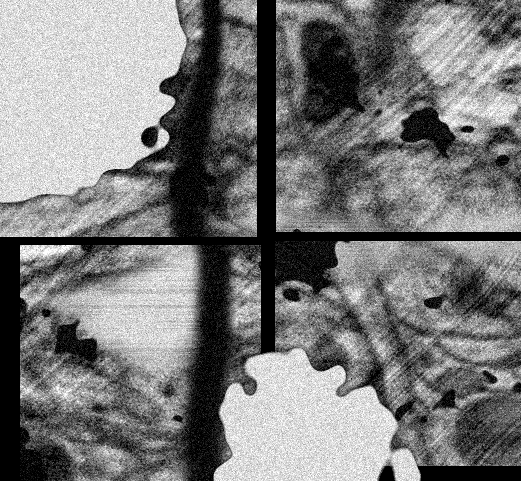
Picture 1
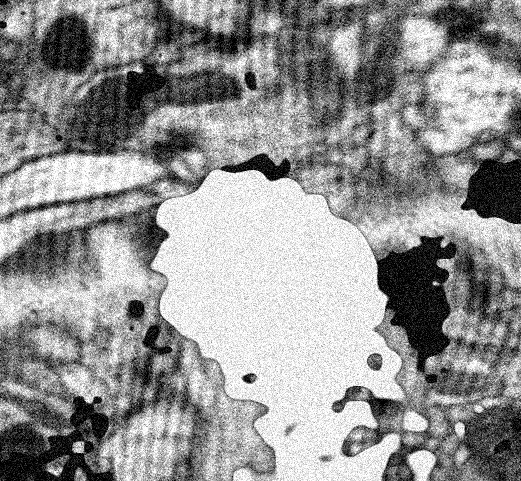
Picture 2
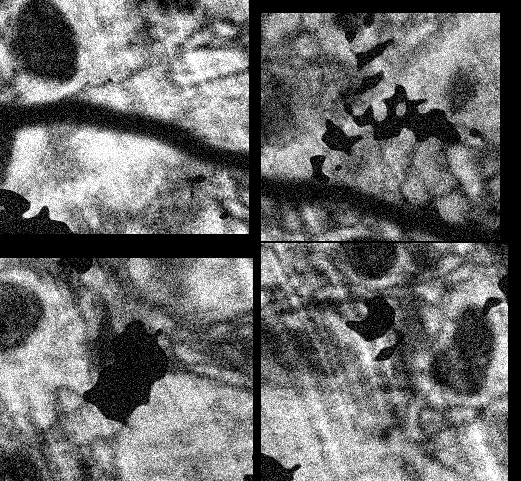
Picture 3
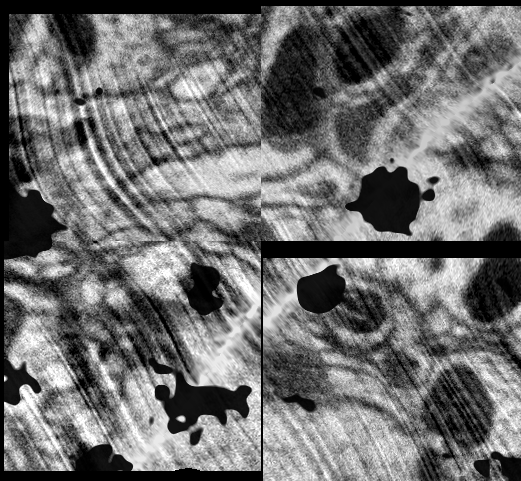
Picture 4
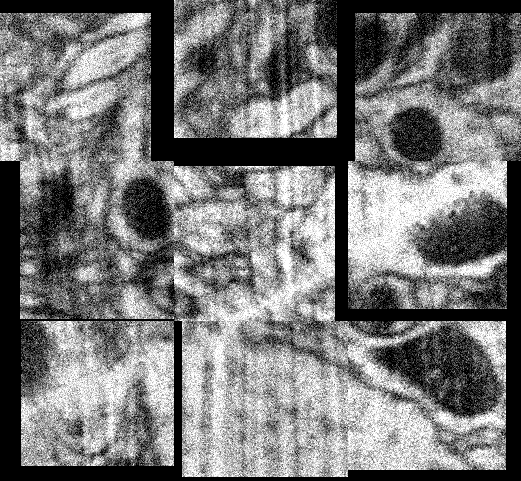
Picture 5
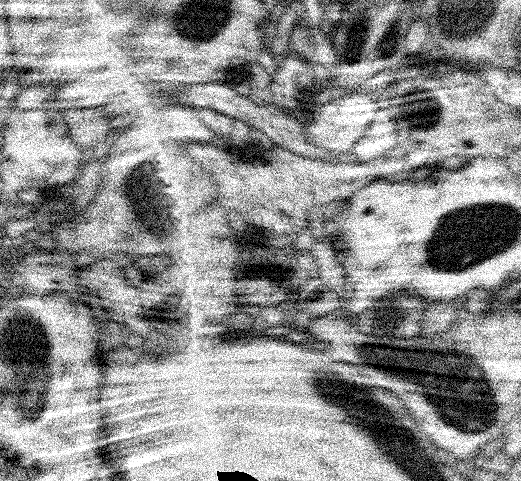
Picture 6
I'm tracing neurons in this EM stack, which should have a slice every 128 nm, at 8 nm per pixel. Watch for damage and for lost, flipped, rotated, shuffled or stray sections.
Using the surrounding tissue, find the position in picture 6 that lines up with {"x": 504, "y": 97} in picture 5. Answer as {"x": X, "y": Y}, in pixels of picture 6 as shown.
{"x": 491, "y": 62}

